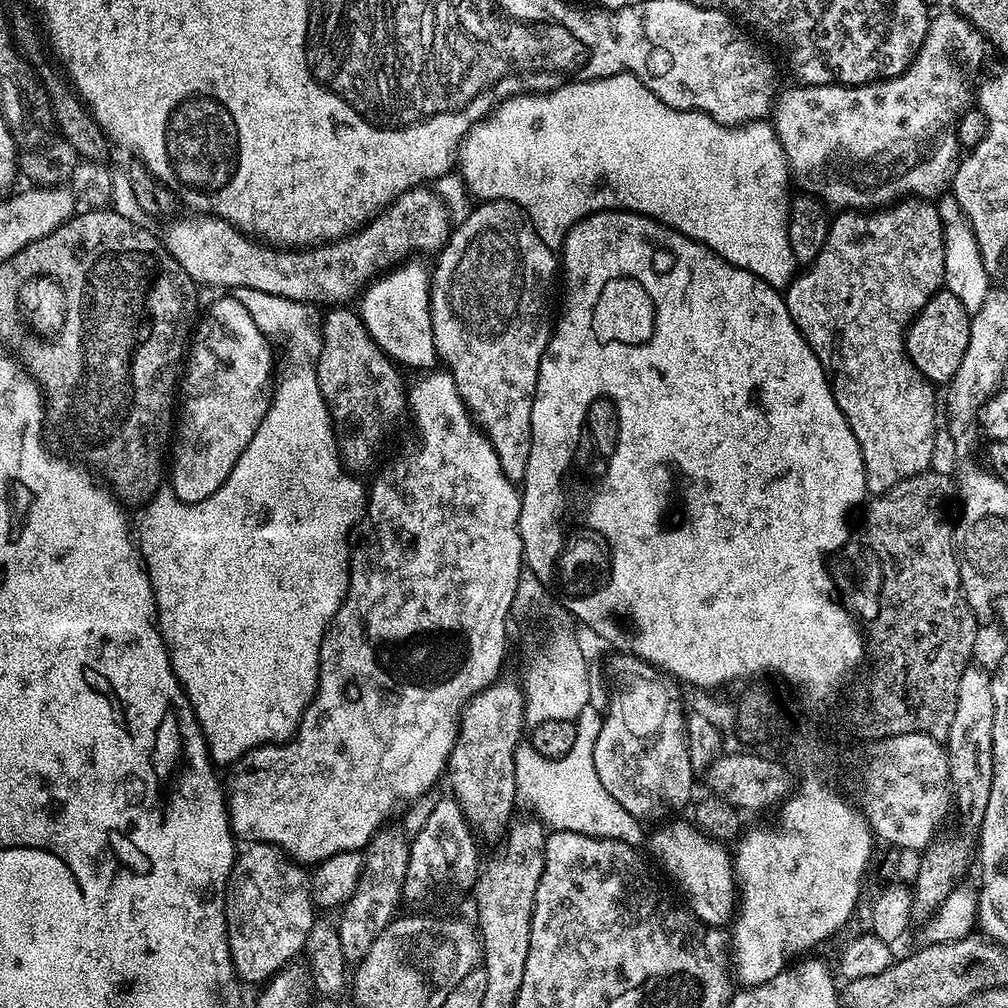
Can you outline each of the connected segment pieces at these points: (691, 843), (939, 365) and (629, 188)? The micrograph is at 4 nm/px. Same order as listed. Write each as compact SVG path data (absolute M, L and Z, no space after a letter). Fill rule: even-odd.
M681 818L665 823L656 833L651 833L652 852L664 863L668 876L680 887L687 907L698 919L709 926L724 926L733 917L738 902L738 885L734 860L723 843L704 835L695 823L688 824ZM688 899L688 900L687 900ZM725 923L725 924L724 924Z
M947 290L936 292L922 306L922 310L915 320L908 325L904 338L904 349L908 351L908 357L912 365L919 370L933 385L951 385L954 374L958 374L958 366L962 366L962 358L966 354L966 346L970 342L970 326L972 317Z
M622 71L613 76L599 76L597 80L573 80L565 82L551 91L533 92L510 96L507 100L500 101L491 113L477 122L465 136L458 153L458 168L464 184L477 197L477 201L509 200L514 202L528 215L528 221L534 226L538 238L546 242L546 246L553 250L563 249L564 240L568 232L576 223L584 220L595 212L636 212L640 216L649 216L651 220L659 220L667 228L681 232L705 244L710 250L717 252L723 260L738 266L742 270L750 270L758 278L765 280L771 288L777 290L787 289L798 272L798 265L794 254L790 250L788 237L788 176L790 169L788 159L784 153L782 142L778 138L775 127L764 120L753 120L751 124L733 126L720 124L717 120L710 119L704 112L683 112L677 108L666 106L655 94L632 73Z

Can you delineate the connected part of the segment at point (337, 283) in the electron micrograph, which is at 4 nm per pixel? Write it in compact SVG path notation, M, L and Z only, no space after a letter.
M421 186L403 192L395 202L377 212L352 235L315 246L300 246L295 250L289 250L284 246L273 246L240 231L228 220L219 220L216 216L207 214L188 214L192 216L180 216L177 220L170 221L168 229L162 232L162 243L178 262L178 266L182 266L186 274L190 274L190 278L197 286L209 284L212 288L224 288L220 290L237 288L262 290L262 294L274 294L287 300L297 300L299 304L305 306L311 304L340 306L348 302L352 295L355 297L377 276L407 261L412 251L436 254L448 243L450 235L448 212L444 209L443 202L430 189L431 187Z

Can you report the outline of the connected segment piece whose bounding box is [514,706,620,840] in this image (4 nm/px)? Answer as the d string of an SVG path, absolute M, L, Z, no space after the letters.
M584 708L576 720L578 738L574 742L574 750L570 750L566 758L542 758L542 754L533 750L531 743L521 743L514 758L516 790L519 799L523 803L525 800L533 808L529 809L549 829L615 840L620 836L620 808L616 808L614 798L604 792L598 770L594 770L594 742L602 723L601 713L599 716L594 708Z

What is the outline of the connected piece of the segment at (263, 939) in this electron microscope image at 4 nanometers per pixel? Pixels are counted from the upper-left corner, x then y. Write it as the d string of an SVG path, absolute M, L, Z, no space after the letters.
M249 843L236 857L236 864L228 879L228 896L224 899L228 923L228 945L236 974L245 985L263 985L281 968L291 965L296 955L305 951L308 935L317 923L318 912L312 902L312 877L305 865L295 861L273 844Z

